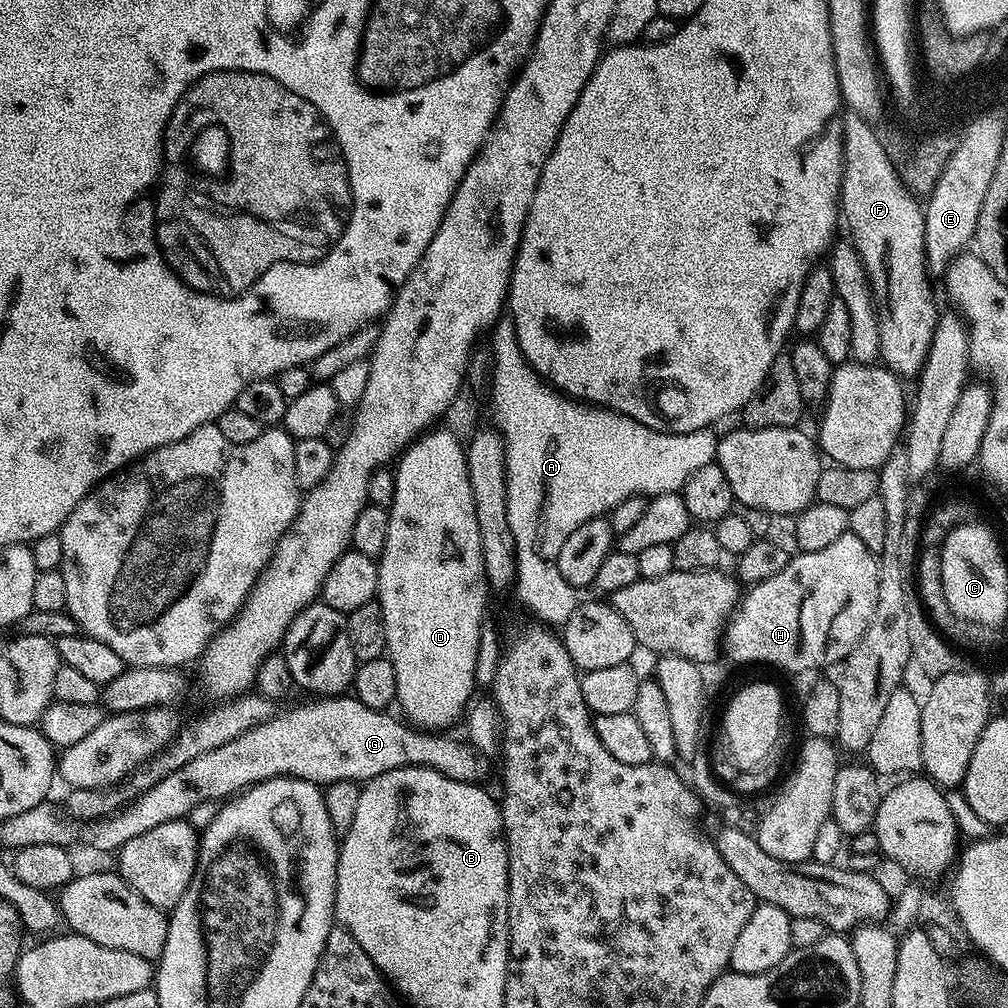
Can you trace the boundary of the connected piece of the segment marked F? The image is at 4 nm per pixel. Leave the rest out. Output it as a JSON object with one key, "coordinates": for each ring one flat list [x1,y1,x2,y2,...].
{"coordinates":[[853,114,853,116,845,115,842,120,842,127,844,129,844,176,840,179,840,202,842,205,842,212,843,215,844,212,848,215,848,226,852,230,852,233,850,233,850,239,852,243,856,245,856,253,860,256,860,261,862,261,865,267,868,268,872,268,872,266,876,265,880,266,881,269,877,276,874,276,874,280,877,285,879,285,878,283,884,284,884,290,882,290,883,308,879,313,880,328,878,330,878,338,880,339,880,347,878,356,882,361,883,367,889,368,893,375,899,378,906,378,906,376,915,377,924,367,925,360,928,356,928,348,931,346,932,334,938,321,936,300,932,297,932,286,928,282,928,279,930,279,928,261,925,260,924,254,925,213,922,211,921,201,917,199,915,195,910,194,907,185,905,185,901,180,895,165,892,164,892,160,888,157,886,150,883,149,883,144,879,141,879,138,876,135,876,130,868,125,868,121,859,114]]}

